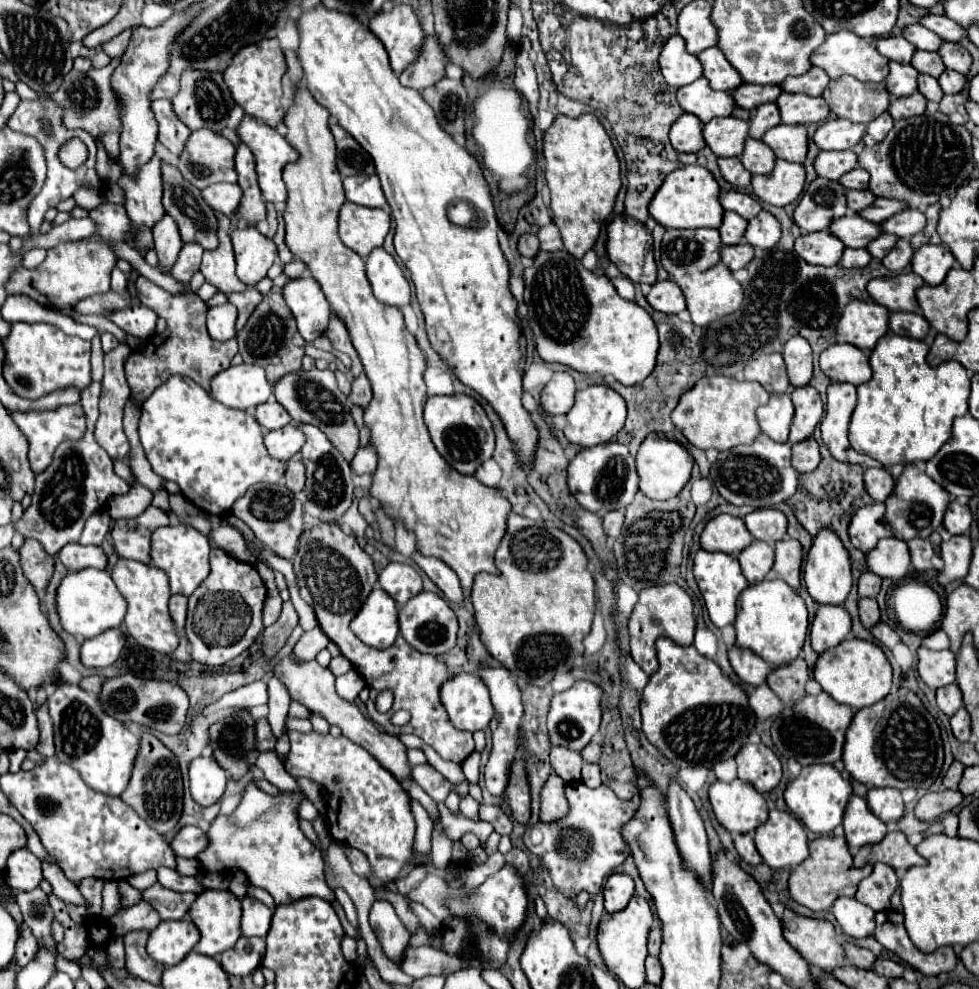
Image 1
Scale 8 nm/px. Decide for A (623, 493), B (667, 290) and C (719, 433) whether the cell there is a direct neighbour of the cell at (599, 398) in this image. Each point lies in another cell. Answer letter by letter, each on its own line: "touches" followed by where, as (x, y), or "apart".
A: touches (597, 444)
B: apart
C: apart

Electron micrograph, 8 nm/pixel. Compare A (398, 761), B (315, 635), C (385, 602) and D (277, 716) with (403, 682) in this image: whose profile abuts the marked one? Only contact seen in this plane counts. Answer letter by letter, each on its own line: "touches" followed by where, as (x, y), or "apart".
A: touches (380, 727)
B: touches (324, 632)
C: touches (360, 638)
D: apart

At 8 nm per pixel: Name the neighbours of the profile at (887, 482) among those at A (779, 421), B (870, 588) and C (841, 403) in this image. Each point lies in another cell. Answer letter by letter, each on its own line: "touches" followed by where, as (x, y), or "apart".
A: apart
B: apart
C: touches (877, 467)

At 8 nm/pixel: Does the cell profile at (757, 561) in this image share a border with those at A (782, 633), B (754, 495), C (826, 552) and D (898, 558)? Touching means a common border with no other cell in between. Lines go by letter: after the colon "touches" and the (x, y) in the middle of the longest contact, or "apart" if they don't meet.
A: touches (756, 582)
B: apart
C: apart
D: apart

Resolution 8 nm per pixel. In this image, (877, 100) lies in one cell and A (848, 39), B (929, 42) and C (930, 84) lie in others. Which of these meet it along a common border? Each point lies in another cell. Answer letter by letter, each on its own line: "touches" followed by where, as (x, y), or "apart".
A: touches (857, 79)
B: apart
C: apart

